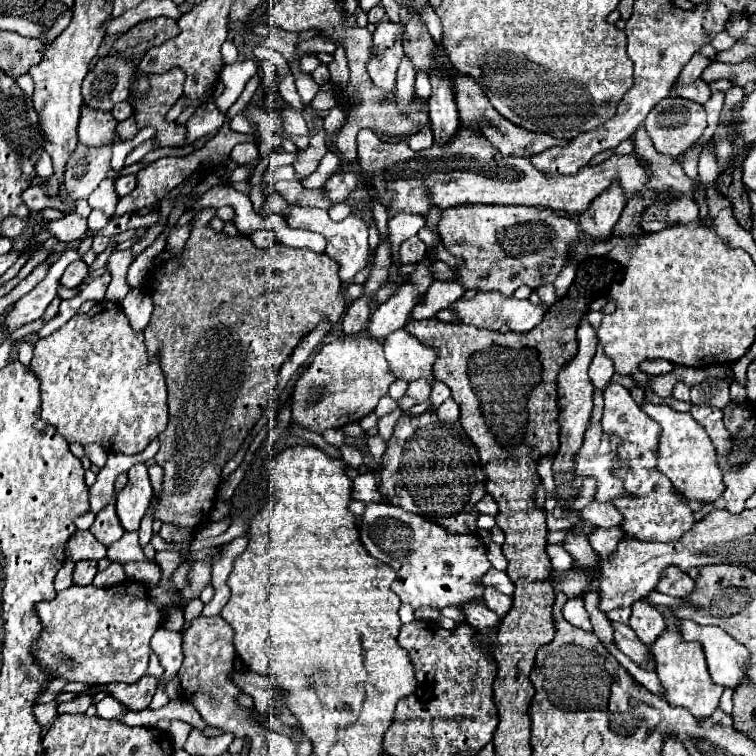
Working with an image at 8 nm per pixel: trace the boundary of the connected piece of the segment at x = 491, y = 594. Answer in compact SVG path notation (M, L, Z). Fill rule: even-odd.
M487 586L483 596L487 598L485 604L487 604L491 610L495 610L499 616L505 616L505 614L509 612L509 608L511 608L511 602L513 602L513 598L507 598L505 594L499 594L499 590L497 590L495 586Z

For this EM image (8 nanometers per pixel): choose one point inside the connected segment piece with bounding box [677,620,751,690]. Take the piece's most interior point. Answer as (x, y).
(728, 661)

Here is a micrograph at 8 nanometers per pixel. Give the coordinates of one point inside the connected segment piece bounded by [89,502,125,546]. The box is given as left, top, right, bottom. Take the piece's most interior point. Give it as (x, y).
(106, 529)

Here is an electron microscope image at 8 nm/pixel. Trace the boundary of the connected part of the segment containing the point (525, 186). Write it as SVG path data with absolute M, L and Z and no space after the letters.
M461 126L459 136L455 136L455 142L449 142L447 146L431 146L421 152L413 152L407 142L383 142L371 130L363 128L357 134L357 144L359 144L359 170L363 174L363 182L367 186L373 186L377 192L377 198L393 212L413 212L413 214L423 214L431 202L439 208L451 208L451 206L461 206L463 202L467 204L523 204L523 206L545 206L553 210L561 210L569 216L579 216L583 214L589 204L601 196L613 182L619 182L625 194L637 194L641 192L647 182L651 180L651 168L649 162L639 158L637 154L625 154L625 156L611 156L605 162L597 166L583 166L575 176L563 176L563 178L547 178L539 174L529 158L517 158L517 156L501 156L485 138L479 138L477 134L471 134L465 126Z

